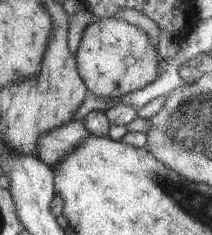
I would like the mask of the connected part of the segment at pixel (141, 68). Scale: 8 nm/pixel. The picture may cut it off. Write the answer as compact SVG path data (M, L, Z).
M118 16L95 18L89 23L76 52L77 68L89 92L114 100L159 78L159 58L149 34Z

